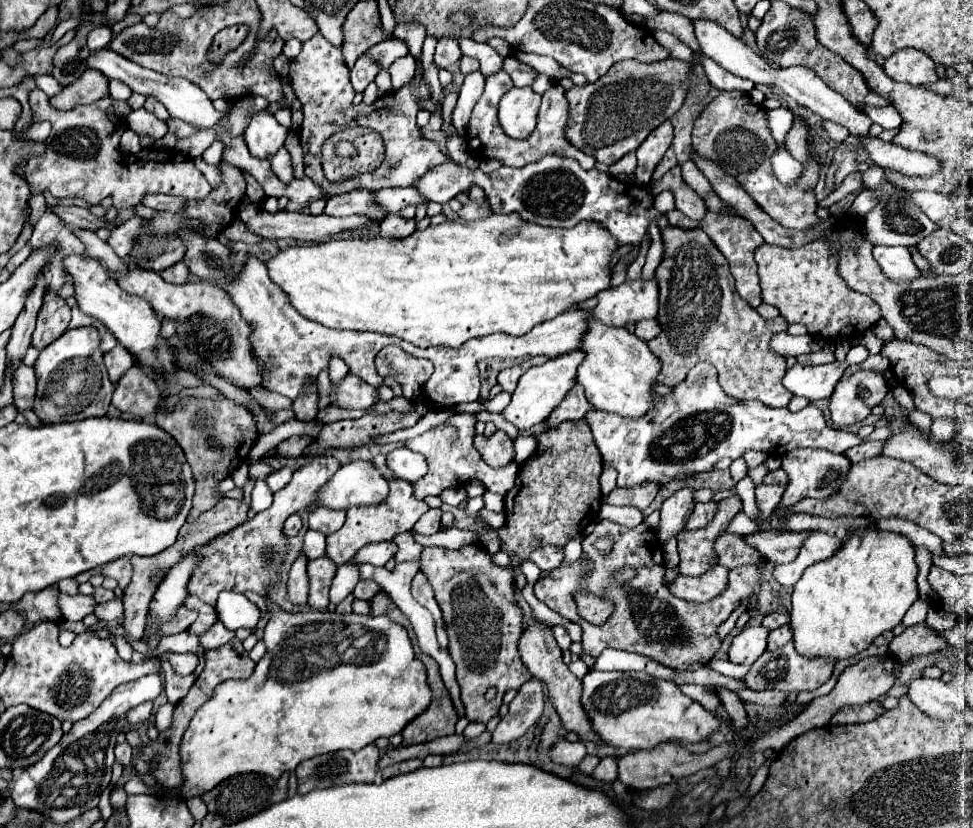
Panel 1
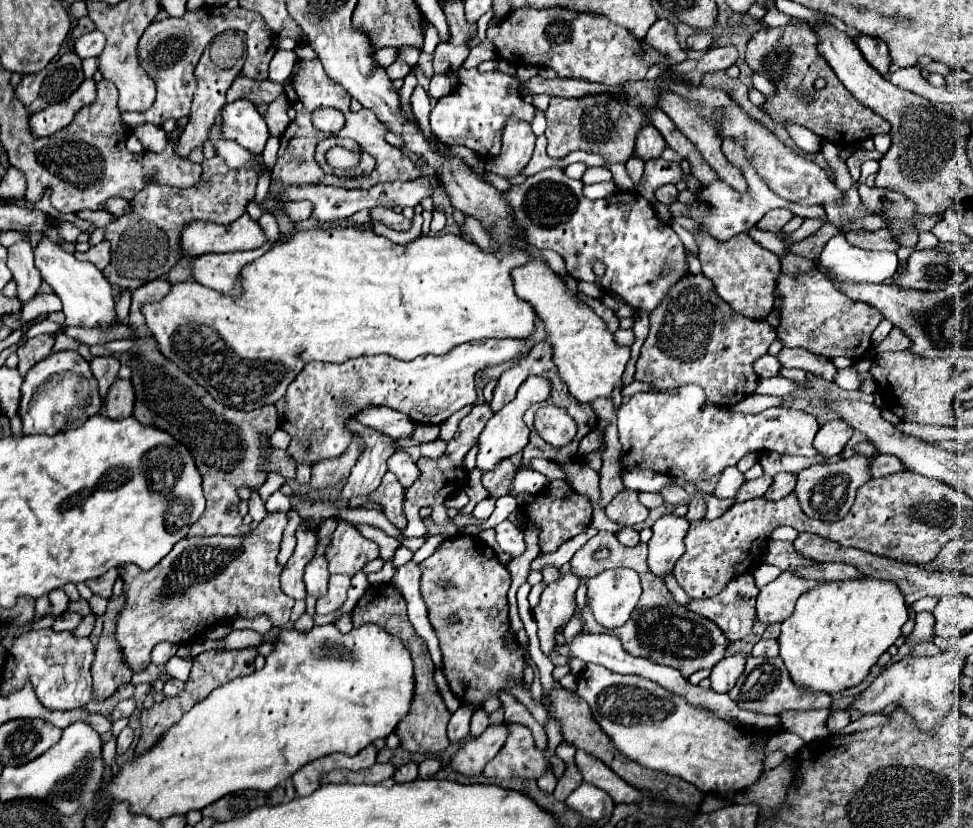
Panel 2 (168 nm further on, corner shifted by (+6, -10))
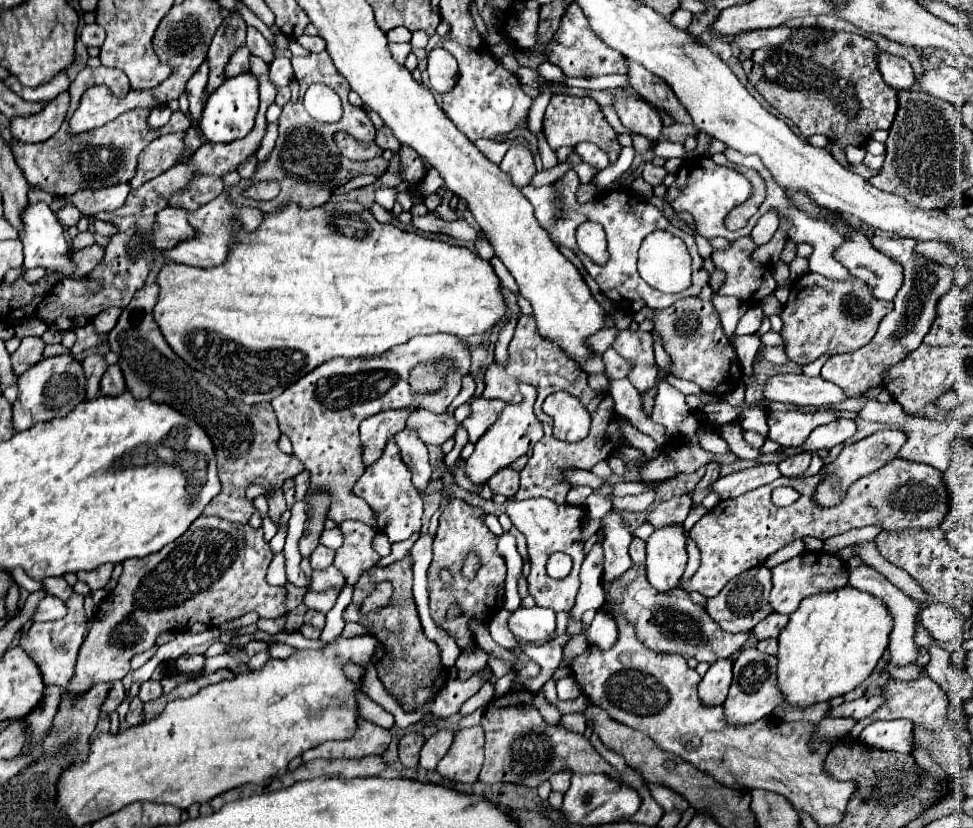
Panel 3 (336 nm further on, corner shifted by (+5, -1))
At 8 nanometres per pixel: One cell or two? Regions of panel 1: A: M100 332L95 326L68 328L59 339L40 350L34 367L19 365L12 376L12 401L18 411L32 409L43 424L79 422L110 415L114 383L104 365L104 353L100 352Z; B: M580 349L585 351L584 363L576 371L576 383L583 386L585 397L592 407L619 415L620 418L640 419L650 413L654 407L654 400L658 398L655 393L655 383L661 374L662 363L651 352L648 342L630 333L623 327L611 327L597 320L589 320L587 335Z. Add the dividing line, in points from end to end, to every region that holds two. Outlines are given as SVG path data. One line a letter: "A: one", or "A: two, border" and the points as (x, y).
A: two, border (34, 367), (36, 390), (32, 410)
B: one

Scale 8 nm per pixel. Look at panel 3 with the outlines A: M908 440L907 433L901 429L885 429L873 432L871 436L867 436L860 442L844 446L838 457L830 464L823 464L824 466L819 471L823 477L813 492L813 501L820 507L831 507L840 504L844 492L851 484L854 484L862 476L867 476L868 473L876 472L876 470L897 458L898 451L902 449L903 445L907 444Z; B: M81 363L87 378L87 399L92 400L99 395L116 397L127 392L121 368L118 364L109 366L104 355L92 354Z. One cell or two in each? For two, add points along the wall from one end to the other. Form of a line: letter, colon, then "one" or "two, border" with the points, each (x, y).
A: one
B: two, border (108, 365), (99, 382), (99, 392), (101, 394)

